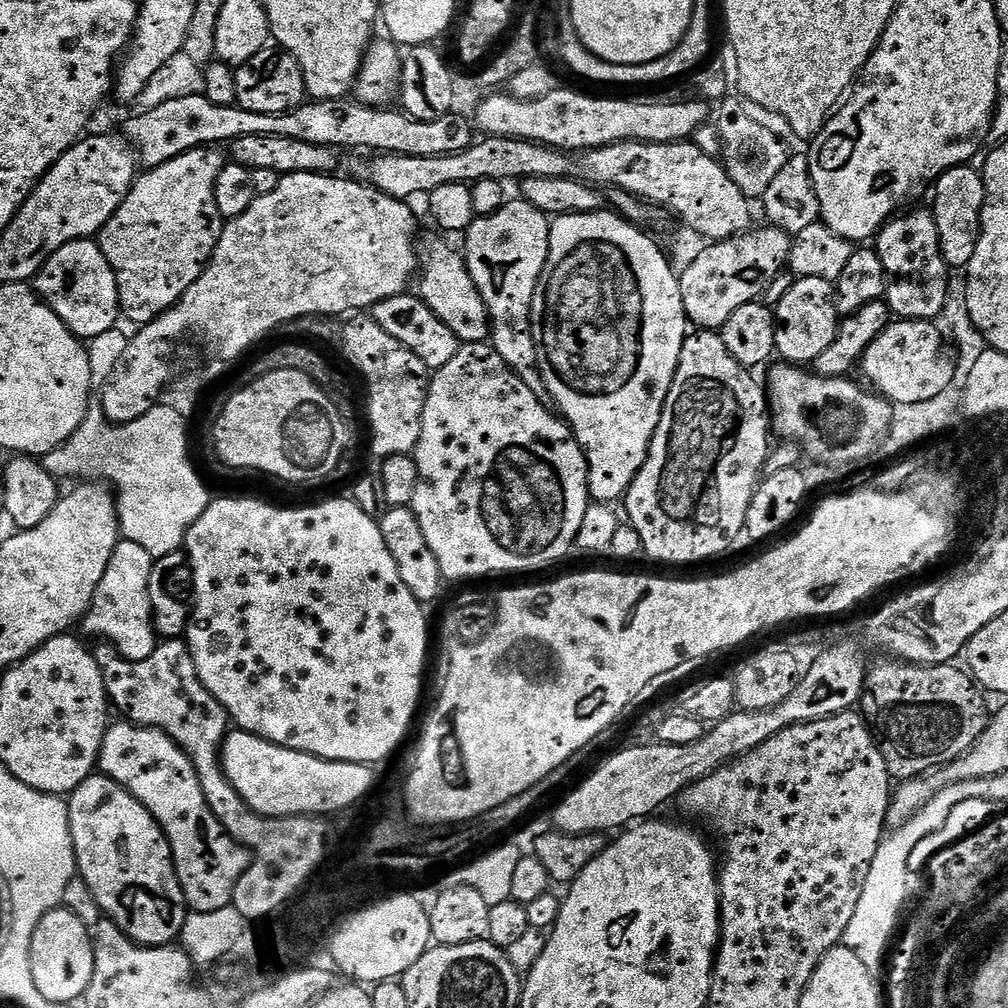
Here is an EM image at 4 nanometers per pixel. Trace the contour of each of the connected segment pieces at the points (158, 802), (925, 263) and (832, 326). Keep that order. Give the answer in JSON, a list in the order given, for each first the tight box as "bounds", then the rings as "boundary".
[{"bounds":[98,722,250,912],"boundary":[[[131,722],[120,723],[124,724],[109,723],[104,731],[98,761],[99,771],[116,786],[128,791],[160,824],[161,830],[169,840],[177,880],[181,884],[187,907],[194,912],[213,912],[229,907],[234,890],[250,863],[248,849],[236,843],[236,839],[225,830],[222,821],[210,810],[202,794],[202,786],[198,782],[198,774],[194,770],[192,760],[183,748],[159,728],[143,728],[140,724]]]},{"bounds":[874,210,950,321],"boundary":[[[928,210],[907,212],[889,220],[874,237],[876,253],[888,275],[886,303],[893,317],[901,320],[935,321],[950,297],[950,269],[940,249],[938,222]]]},{"bounds":[774,277,841,366],"boundary":[[[818,277],[793,279],[790,290],[774,305],[776,314],[776,356],[797,366],[811,365],[834,342],[841,317],[836,310],[833,281]]]}]

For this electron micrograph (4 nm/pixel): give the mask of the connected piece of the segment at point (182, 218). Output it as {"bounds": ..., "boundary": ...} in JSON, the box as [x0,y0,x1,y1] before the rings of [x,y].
{"bounds":[98,147,226,326],"boundary":[[[215,147],[195,148],[157,168],[141,171],[126,194],[122,206],[114,210],[110,222],[98,234],[98,243],[106,262],[116,275],[120,311],[125,317],[136,323],[136,326],[149,324],[158,318],[167,308],[179,302],[180,296],[198,282],[204,273],[208,259],[220,241],[220,232],[224,229],[218,206],[214,202],[214,182],[224,169],[226,156]]]}

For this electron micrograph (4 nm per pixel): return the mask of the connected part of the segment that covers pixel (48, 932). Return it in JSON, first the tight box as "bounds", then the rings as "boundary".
{"bounds":[30,906,94,1006],"boundary":[[[63,906],[48,912],[42,922],[38,922],[30,942],[30,974],[38,992],[50,1002],[58,1006],[72,1004],[75,1000],[77,1003],[83,997],[86,986],[90,986],[90,978],[94,974],[94,950],[89,925]]]}

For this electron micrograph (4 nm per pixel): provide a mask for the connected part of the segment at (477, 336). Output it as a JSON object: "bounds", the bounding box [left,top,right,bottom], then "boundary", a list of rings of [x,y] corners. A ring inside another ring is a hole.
{"bounds":[418,244,490,344],"boundary":[[[432,244],[425,256],[423,253],[418,268],[422,273],[419,277],[421,280],[418,289],[420,301],[430,306],[430,310],[434,310],[434,314],[438,314],[438,318],[446,322],[450,330],[454,330],[461,344],[485,343],[490,336],[488,311],[474,286],[472,277],[468,275],[468,265],[463,255],[457,249],[455,252],[444,244]],[[423,272],[424,277],[422,277]]]}

